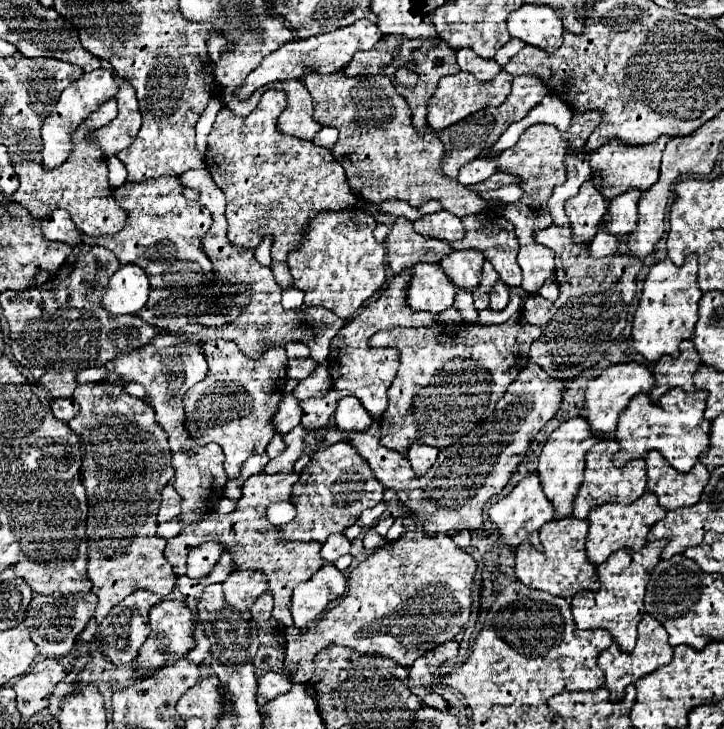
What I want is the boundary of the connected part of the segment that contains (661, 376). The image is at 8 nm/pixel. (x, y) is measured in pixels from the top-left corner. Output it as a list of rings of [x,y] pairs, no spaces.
[[[694,349],[684,351],[684,359],[670,359],[670,355],[660,357],[658,363],[652,367],[654,371],[654,401],[658,401],[666,391],[670,391],[672,387],[680,387],[684,391],[694,391],[694,383],[692,383],[692,375],[698,369],[700,361]]]

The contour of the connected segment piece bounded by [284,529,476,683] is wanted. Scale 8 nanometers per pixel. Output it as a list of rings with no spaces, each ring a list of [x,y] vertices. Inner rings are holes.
[[[422,529],[406,531],[398,541],[386,545],[390,547],[376,549],[372,555],[368,555],[352,569],[346,593],[332,611],[326,611],[326,615],[314,621],[314,625],[306,631],[296,629],[294,625],[286,627],[284,664],[293,668],[290,675],[293,683],[310,681],[314,670],[309,670],[309,667],[312,667],[316,653],[322,647],[328,647],[328,643],[338,643],[356,649],[362,655],[382,655],[394,659],[398,665],[408,669],[418,657],[422,657],[422,653],[428,653],[430,649],[434,649],[434,645],[456,639],[462,633],[470,617],[470,605],[472,605],[470,593],[472,593],[472,579],[476,573],[474,557],[456,547],[452,537],[448,537],[446,533],[426,533]]]

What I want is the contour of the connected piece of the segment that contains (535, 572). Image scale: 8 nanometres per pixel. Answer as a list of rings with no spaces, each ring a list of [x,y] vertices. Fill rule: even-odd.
[[[566,517],[560,521],[548,521],[540,529],[540,543],[544,547],[542,553],[538,553],[530,543],[524,543],[516,551],[516,577],[530,589],[546,591],[558,597],[574,597],[578,591],[598,591],[598,575],[596,567],[588,563],[586,559],[586,533],[588,533],[588,521],[578,521],[576,517]]]

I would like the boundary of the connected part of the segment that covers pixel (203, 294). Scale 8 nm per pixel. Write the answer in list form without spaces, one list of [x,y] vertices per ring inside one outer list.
[[[192,169],[184,175],[180,175],[182,183],[191,189],[200,191],[200,203],[212,213],[212,227],[210,231],[202,237],[202,249],[208,255],[208,259],[212,261],[212,281],[208,287],[196,287],[196,289],[152,289],[150,291],[150,299],[144,305],[144,309],[138,313],[138,317],[142,317],[146,323],[154,325],[156,329],[162,331],[170,331],[170,333],[184,333],[184,335],[196,335],[202,341],[208,339],[226,339],[226,341],[234,341],[242,353],[246,353],[246,357],[262,357],[262,353],[270,347],[284,347],[290,341],[300,341],[310,349],[310,357],[316,363],[324,363],[328,357],[328,347],[332,337],[348,323],[346,319],[340,319],[338,315],[330,313],[324,307],[298,307],[296,311],[286,311],[280,305],[280,285],[274,281],[274,275],[270,271],[270,267],[260,265],[254,257],[252,249],[242,249],[242,247],[234,247],[228,243],[226,239],[226,217],[224,217],[224,193],[216,187],[216,183],[212,181],[212,176],[208,169]]]

